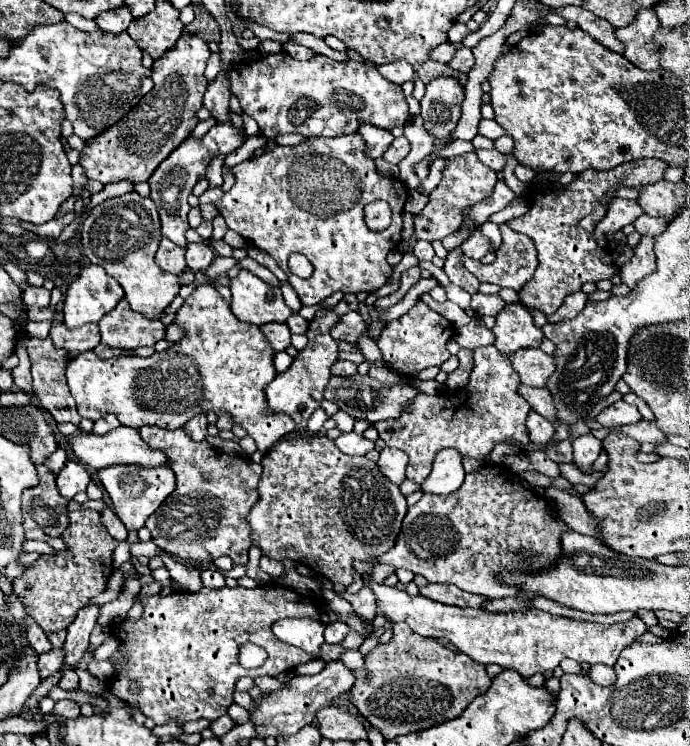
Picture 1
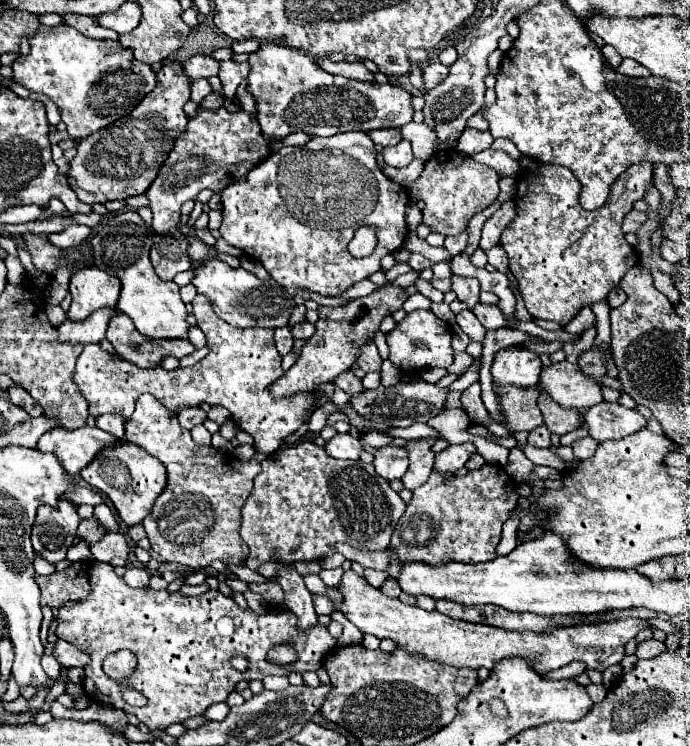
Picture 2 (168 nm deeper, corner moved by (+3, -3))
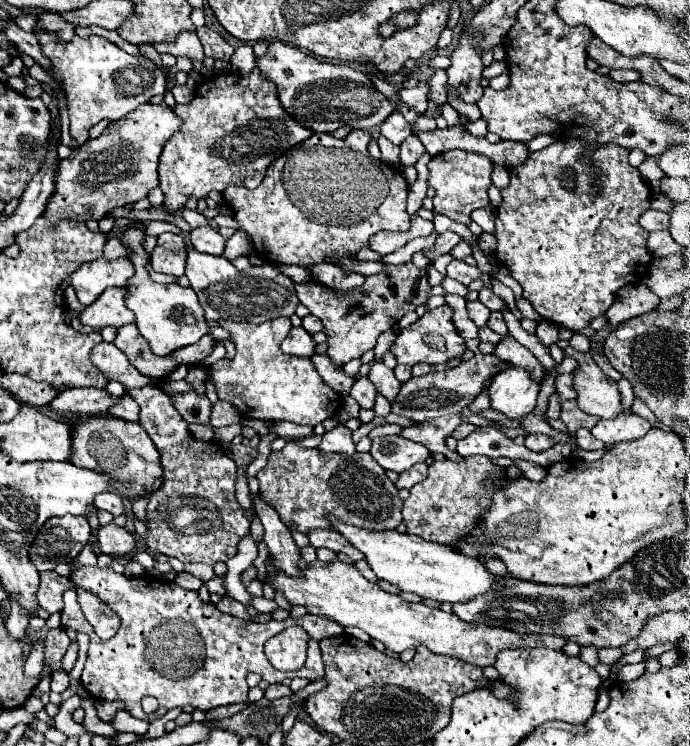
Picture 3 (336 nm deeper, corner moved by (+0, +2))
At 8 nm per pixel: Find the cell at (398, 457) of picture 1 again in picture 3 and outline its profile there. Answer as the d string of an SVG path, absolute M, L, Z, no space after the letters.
M385 436L373 440L371 456L381 464L383 470L403 472L419 460L425 460L429 456L429 450L423 444L405 440L401 436Z

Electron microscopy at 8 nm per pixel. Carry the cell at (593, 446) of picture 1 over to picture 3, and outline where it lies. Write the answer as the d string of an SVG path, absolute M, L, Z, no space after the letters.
M581 428L575 436L577 436L577 446L583 450L603 450L605 448L605 444L601 440L597 440L589 430Z

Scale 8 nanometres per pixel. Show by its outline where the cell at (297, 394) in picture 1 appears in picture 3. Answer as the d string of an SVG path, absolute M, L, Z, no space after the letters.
M413 262L401 266L387 266L385 272L367 276L363 286L353 288L351 298L339 298L333 290L321 286L315 280L295 286L301 304L305 304L317 318L321 318L325 326L323 332L327 334L327 344L329 344L327 356L335 366L343 366L349 360L361 358L365 352L373 350L377 336L381 332L393 328L405 312L415 310L429 298L427 272L417 270Z

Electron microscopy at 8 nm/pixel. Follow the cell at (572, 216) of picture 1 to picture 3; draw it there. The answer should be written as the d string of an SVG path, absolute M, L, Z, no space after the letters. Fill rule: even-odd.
M559 140L539 152L531 152L523 164L509 170L511 182L507 190L501 190L503 202L495 218L495 256L509 268L511 276L525 290L523 298L529 300L543 318L571 330L581 330L589 326L591 318L605 314L619 288L639 282L647 274L651 264L651 254L647 250L649 232L643 230L637 220L649 208L651 190L643 182L641 172L629 164L629 152L625 148L609 144L595 152L595 164L603 168L603 190L595 194L591 192L591 172L585 172L587 164L579 164L575 156L579 156L579 144L573 140ZM567 170L579 170L575 188L565 188L561 180Z

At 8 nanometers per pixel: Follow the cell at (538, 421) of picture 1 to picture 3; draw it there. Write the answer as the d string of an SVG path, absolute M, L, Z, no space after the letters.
M529 434L525 438L525 446L533 452L543 452L543 450L549 450L553 446L553 438L547 434Z

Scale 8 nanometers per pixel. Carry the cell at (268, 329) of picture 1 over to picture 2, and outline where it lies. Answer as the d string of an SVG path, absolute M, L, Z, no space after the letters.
M280 327L276 329L276 349L280 355L288 355L294 347L294 337L292 337L292 331L288 327Z

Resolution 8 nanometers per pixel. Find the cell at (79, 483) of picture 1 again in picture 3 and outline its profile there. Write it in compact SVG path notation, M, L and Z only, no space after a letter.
M101 492L99 496L95 496L95 502L93 502L97 508L101 510L107 510L111 512L113 516L121 516L125 514L125 508L123 508L123 500L119 494L115 492Z

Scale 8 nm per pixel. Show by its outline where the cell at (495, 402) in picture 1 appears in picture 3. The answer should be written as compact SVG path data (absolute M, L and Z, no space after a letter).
M417 462L415 466L411 466L409 470L405 470L401 476L399 476L399 480L397 480L397 488L411 488L411 486L415 486L417 482L421 482L421 480L425 480L425 476L427 476L427 462Z

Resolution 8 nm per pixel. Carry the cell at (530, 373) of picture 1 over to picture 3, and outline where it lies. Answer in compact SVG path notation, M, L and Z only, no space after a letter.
M567 348L565 354L573 356L579 362L579 366L573 372L573 390L577 392L575 396L577 406L583 412L595 414L599 418L615 418L619 412L623 412L617 382L607 378L603 370L595 362L591 362L593 360L591 354L589 352L581 354L575 352L573 348Z

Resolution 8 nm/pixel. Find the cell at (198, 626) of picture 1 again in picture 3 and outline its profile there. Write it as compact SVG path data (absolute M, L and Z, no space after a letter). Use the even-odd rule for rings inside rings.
M99 564L81 566L71 572L71 580L75 586L83 586L85 590L101 598L121 618L121 628L117 630L117 634L109 640L101 640L99 636L95 636L91 624L85 620L85 614L77 602L77 592L67 590L63 594L65 606L61 610L61 626L75 632L83 632L91 638L83 676L81 676L85 690L99 700L123 702L125 708L135 718L147 722L155 722L171 708L211 710L233 702L245 702L249 690L245 682L247 672L259 674L269 684L283 682L285 678L295 678L295 676L317 680L323 676L319 640L343 634L343 626L335 624L335 620L327 620L325 616L311 616L311 614L303 618L287 618L283 622L269 620L265 624L241 620L217 610L213 602L203 602L199 598L199 592L185 590L175 582L161 582L147 576L127 578L125 574L113 572L111 566L99 566ZM163 624L183 624L183 628L191 628L191 632L199 636L199 656L195 656L195 668L187 668L183 676L167 676L167 672L159 672L159 668L155 668L155 664L147 660L147 640L151 640L151 632L155 632L155 628L163 628ZM293 624L303 626L311 636L307 662L297 672L281 672L275 670L271 662L265 658L263 646L271 636L279 634L281 630ZM203 646L205 646L205 654L203 654ZM143 696L153 696L159 700L159 710L155 714L145 714L141 710Z

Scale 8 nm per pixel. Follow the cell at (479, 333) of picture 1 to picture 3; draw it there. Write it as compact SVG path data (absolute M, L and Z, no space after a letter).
M477 300L477 302L467 302L467 314L469 314L469 318L475 322L477 328L483 328L483 326L487 324L491 312L489 312L489 308L485 308L485 306Z

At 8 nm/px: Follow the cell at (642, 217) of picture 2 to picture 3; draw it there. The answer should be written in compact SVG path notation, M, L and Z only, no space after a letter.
M649 208L649 210L645 210L645 212L641 214L639 224L641 224L647 232L653 232L653 230L667 230L667 228L669 228L669 214Z

